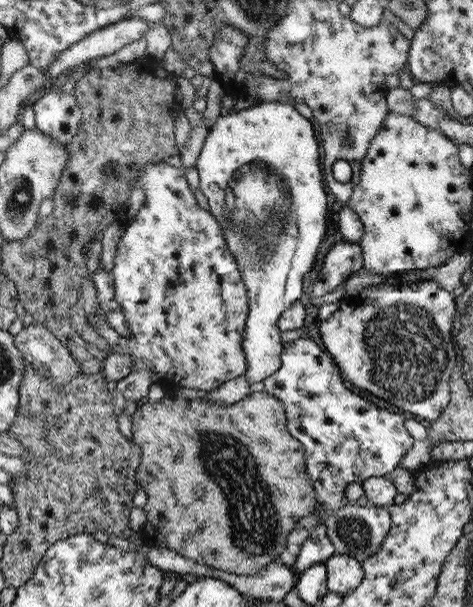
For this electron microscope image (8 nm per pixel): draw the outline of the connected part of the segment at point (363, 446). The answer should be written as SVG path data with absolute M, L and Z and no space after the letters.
M309 337L286 343L281 355L281 369L264 380L265 391L283 401L288 415L288 428L304 445L305 467L317 492L320 520L309 530L295 566L297 574L310 566L325 562L336 553L333 540L324 526L330 511L348 505L344 491L350 483L385 477L396 470L409 450L412 437L404 429L402 413L396 415L364 399L344 385L341 371L333 356Z

